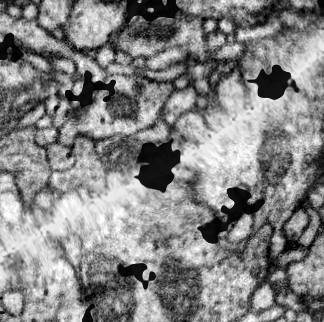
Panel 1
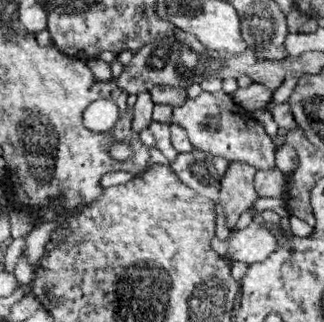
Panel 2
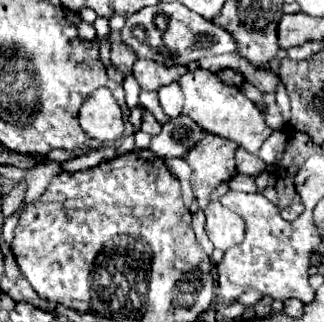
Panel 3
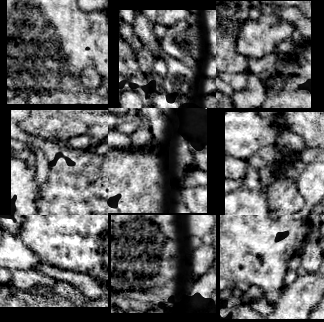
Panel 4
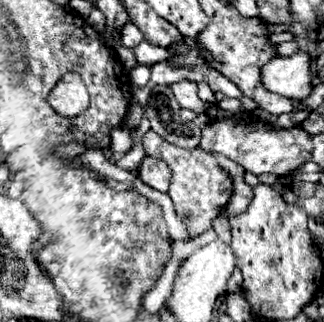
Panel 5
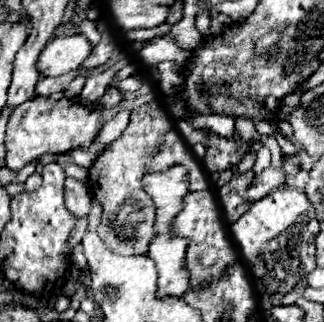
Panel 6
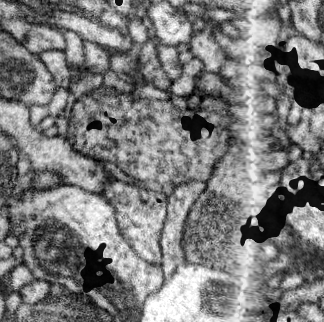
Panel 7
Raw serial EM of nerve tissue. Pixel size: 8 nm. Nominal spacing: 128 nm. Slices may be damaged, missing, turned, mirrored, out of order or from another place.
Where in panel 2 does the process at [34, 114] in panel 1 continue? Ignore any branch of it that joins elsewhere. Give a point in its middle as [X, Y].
[281, 113]

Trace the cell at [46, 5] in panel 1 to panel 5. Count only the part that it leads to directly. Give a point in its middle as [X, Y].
[237, 47]

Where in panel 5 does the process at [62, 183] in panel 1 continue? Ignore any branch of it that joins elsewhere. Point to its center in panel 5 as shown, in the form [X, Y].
[200, 190]

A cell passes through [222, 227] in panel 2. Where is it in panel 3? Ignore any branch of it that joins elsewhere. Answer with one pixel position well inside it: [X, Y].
[198, 221]

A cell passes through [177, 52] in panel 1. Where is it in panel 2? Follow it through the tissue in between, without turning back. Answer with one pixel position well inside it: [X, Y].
[174, 97]

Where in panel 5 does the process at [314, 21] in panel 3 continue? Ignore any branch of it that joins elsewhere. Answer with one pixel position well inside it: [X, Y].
[290, 78]

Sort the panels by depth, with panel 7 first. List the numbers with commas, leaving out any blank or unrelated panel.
7, 6, 5, 4, 3, 2, 1

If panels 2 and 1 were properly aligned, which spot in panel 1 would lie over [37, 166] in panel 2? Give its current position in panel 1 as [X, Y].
[282, 149]

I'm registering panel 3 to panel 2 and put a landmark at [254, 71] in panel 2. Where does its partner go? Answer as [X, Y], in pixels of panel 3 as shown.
[244, 46]

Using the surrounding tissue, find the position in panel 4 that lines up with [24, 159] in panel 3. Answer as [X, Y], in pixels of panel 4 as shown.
[47, 143]

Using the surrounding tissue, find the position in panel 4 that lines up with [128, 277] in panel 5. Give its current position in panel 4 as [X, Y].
[152, 237]

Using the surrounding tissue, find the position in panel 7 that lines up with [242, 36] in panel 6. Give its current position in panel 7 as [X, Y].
[104, 15]

